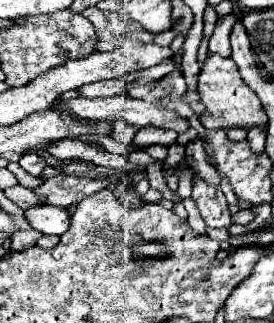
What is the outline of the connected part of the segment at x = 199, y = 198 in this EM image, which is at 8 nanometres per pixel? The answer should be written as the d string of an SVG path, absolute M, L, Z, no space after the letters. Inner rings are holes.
M196 177L192 181L192 185L194 185L192 199L198 205L204 223L210 227L222 227L222 229L230 227L232 219L230 219L230 211L226 207L226 197L220 191L220 187L208 185L202 177Z

